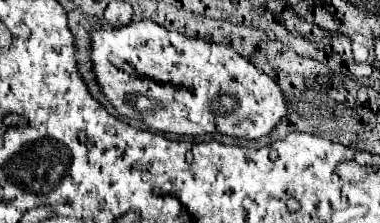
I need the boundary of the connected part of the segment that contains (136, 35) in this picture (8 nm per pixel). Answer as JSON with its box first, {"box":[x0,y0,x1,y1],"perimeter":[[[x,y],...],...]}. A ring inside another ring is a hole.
{"box":[90,21,286,139],"perimeter":[[[132,21],[118,29],[94,29],[90,35],[92,71],[102,95],[122,117],[142,121],[152,131],[178,135],[204,135],[218,131],[232,137],[258,139],[268,135],[286,115],[286,101],[280,87],[228,45],[186,37],[178,31],[168,31],[154,21]]]}

